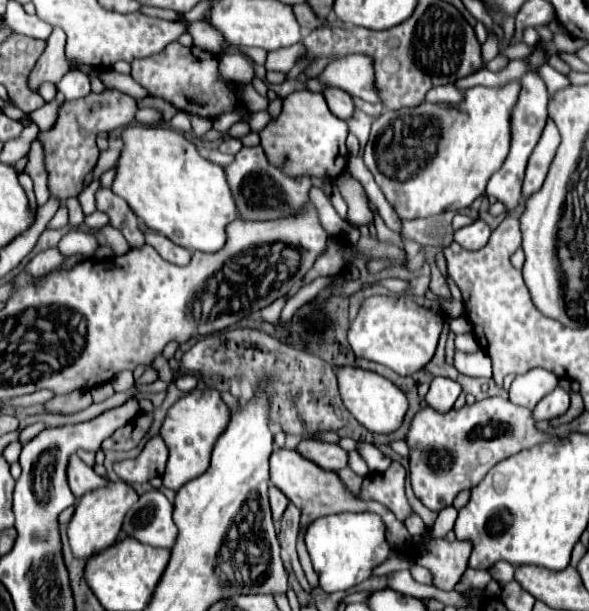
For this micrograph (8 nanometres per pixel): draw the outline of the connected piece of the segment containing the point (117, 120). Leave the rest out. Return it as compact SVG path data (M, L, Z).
M105 90L103 94L89 94L87 98L75 102L63 102L59 110L57 124L49 132L39 132L39 140L45 146L45 166L49 172L49 192L67 200L81 192L83 176L97 164L97 158L91 158L91 140L99 132L109 132L115 128L129 126L137 110L137 100L125 96L119 90Z

